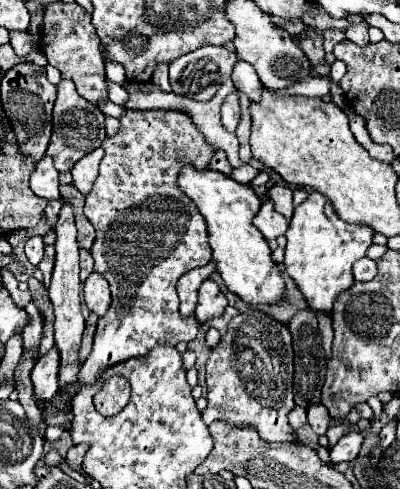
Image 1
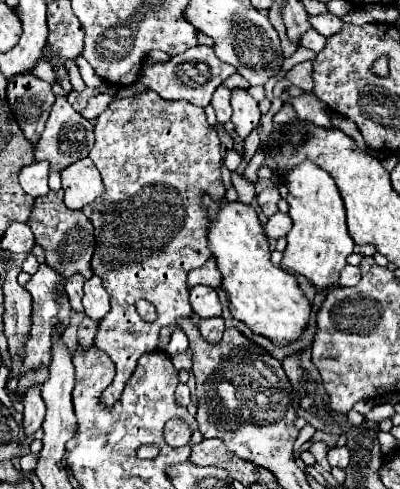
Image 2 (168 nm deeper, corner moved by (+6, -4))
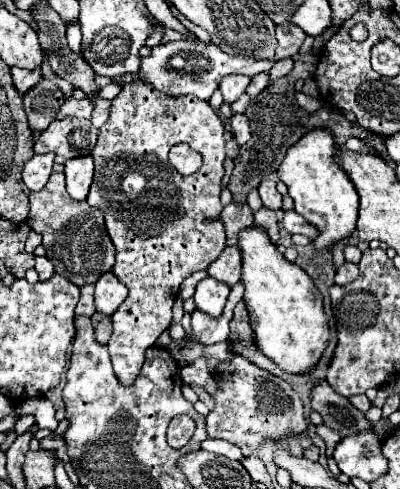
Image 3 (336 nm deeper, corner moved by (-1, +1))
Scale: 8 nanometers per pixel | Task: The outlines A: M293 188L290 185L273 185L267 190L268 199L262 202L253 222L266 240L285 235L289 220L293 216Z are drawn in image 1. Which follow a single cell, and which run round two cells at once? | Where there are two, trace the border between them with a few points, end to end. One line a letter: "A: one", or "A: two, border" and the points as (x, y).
A: two, border (268, 199), (272, 202), (272, 207), (288, 221)

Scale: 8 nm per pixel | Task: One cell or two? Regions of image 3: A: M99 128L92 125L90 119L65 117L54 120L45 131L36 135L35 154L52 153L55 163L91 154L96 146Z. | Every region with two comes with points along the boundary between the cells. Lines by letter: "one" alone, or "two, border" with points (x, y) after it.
A: one

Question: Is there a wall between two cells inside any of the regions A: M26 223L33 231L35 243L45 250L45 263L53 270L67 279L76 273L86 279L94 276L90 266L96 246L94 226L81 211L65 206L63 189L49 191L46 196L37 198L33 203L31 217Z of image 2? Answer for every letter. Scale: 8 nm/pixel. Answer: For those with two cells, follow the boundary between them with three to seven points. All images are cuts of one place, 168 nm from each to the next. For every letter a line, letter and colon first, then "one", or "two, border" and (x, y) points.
A: one

